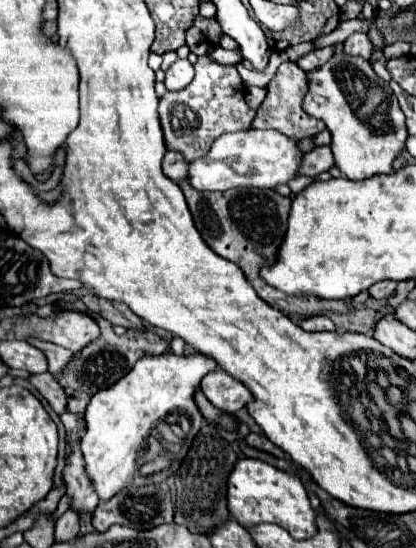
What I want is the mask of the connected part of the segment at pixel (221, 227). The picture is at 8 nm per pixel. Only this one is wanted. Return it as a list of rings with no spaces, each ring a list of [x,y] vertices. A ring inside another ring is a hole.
[[[179,183],[189,211],[193,215],[195,227],[201,233],[203,241],[223,259],[235,263],[241,267],[245,273],[247,281],[253,285],[257,295],[269,303],[271,307],[283,311],[285,315],[289,313],[301,313],[301,315],[319,315],[323,311],[347,311],[349,305],[345,301],[331,301],[331,299],[321,299],[315,295],[305,295],[305,293],[295,293],[287,295],[281,293],[279,289],[267,285],[259,271],[265,265],[273,265],[279,253],[279,247],[283,243],[283,237],[287,233],[287,217],[291,211],[291,199],[279,195],[275,189],[257,189],[257,187],[243,187],[243,189],[231,189],[223,193],[199,193],[191,191],[187,183]]]

